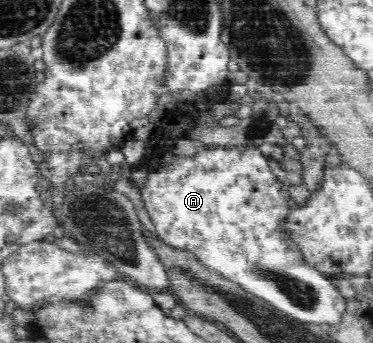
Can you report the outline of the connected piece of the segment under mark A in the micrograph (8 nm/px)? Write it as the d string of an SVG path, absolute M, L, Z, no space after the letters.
M209 146L192 157L175 156L165 164L153 161L147 166L147 176L139 190L157 236L166 245L186 249L204 267L241 285L248 293L257 295L297 322L326 327L337 325L341 320L346 297L327 277L305 266L299 250L279 234L291 201L284 184L271 172L268 158L258 147Z

